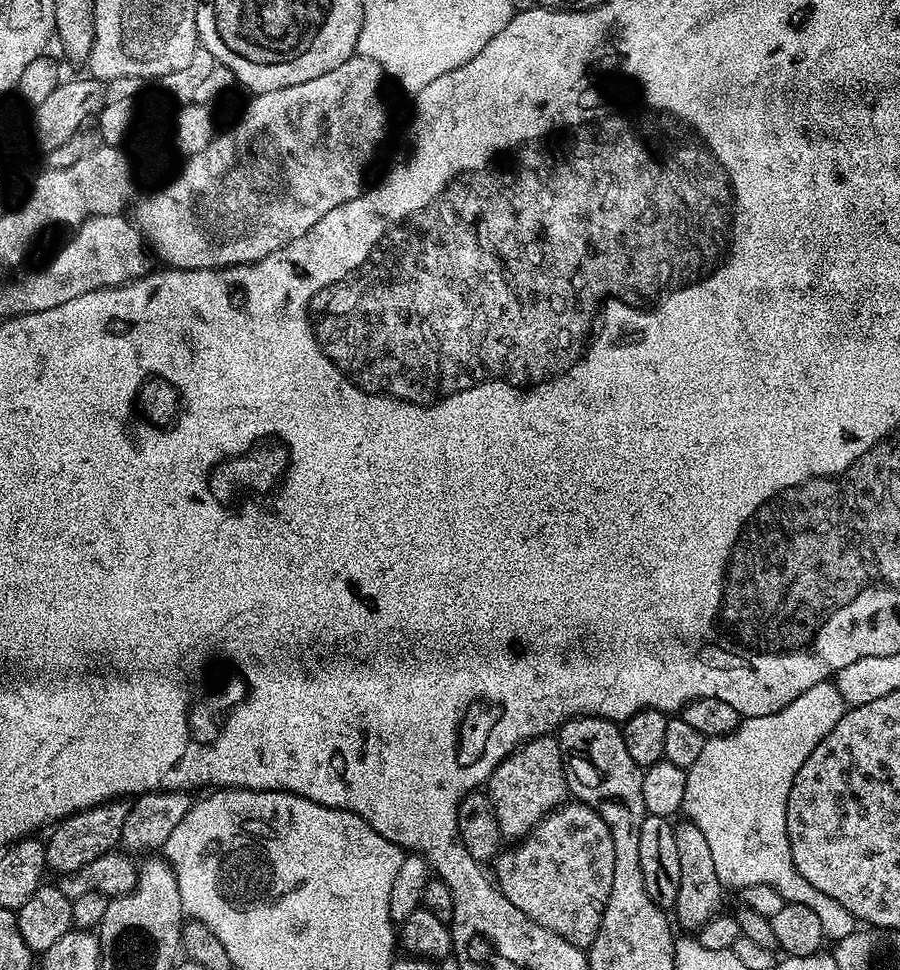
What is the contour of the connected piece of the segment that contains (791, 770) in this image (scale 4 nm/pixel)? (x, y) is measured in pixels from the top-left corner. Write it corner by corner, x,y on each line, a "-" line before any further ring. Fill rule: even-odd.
831,679
818,682
818,686
810,686
806,694
798,694
790,706
765,716
749,716
741,719
740,727
728,736
713,736
705,739
702,754
692,768
687,769
686,798
683,815
692,824
702,830
706,842
714,858
714,870
718,870
718,878
729,889
739,890
746,886
774,886
785,902
810,906
818,919
822,921
822,930
829,941
835,942
853,936
858,930
858,921
846,906
834,902
834,898
822,894
822,890
810,886
806,878
794,866
794,858
790,854
790,838
786,826
786,802
790,794
790,786
802,770
802,762
810,758
814,746
838,726
846,711
844,696

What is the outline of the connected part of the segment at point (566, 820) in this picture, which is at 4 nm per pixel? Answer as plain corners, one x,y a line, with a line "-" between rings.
565,802
555,812
544,817
542,822
538,822
538,826
534,826
523,840
509,848
512,849
509,852
507,850
501,851
494,860
494,865
496,864
494,880
502,895
510,902
514,902
514,906
518,906
518,910
522,910
522,914
526,914
526,918
530,918
534,922
538,922
538,926
542,926
546,930
558,934
558,938
566,938
566,942
570,942
574,946
585,950
591,948
594,938
600,929
602,914
606,910
606,902
610,898
610,886
614,882
614,838
606,826
606,822
602,822
600,815
588,804

